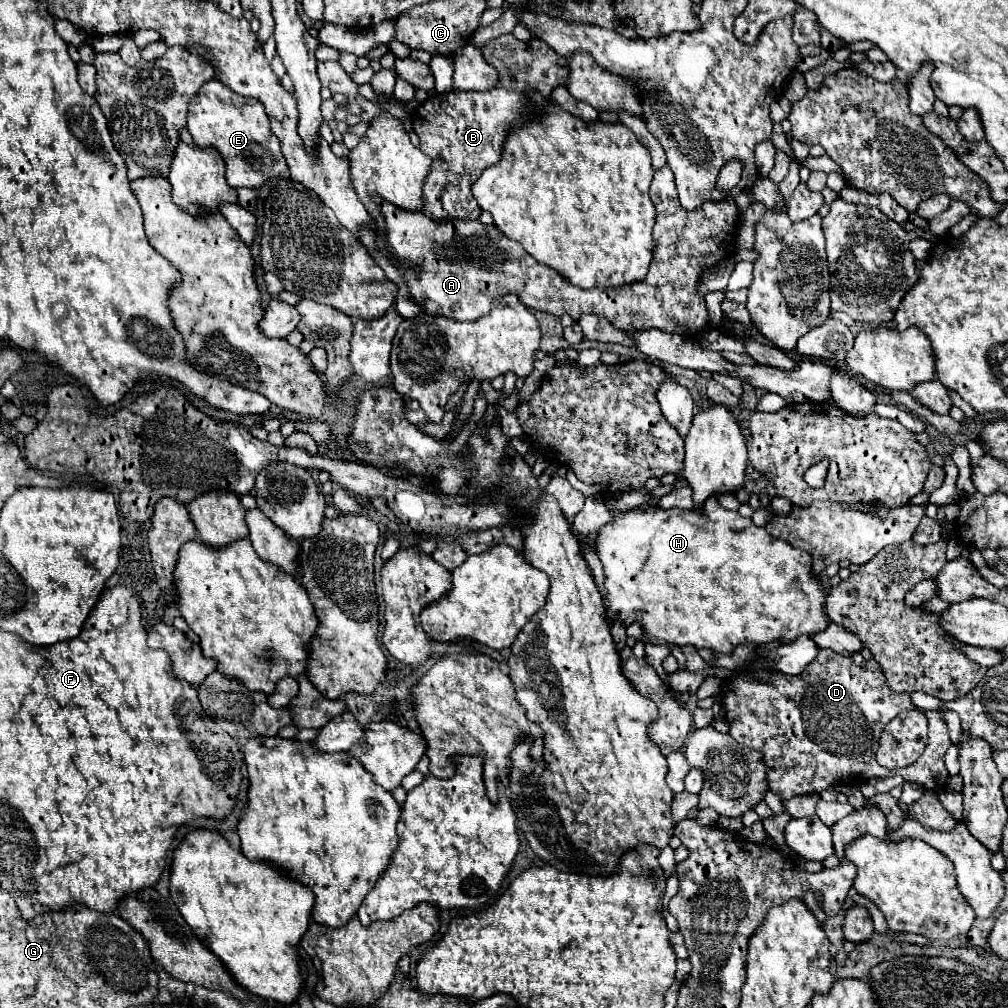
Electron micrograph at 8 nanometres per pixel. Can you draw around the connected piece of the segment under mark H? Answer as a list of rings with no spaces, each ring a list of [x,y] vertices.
[[[715,496],[707,498],[703,504],[703,510],[679,510],[679,508],[659,508],[659,506],[649,506],[649,508],[633,508],[633,510],[619,510],[619,508],[609,508],[609,514],[613,520],[605,526],[599,528],[599,534],[595,538],[595,552],[603,564],[605,572],[605,588],[607,588],[607,612],[605,618],[611,622],[621,622],[623,626],[629,626],[633,622],[639,622],[643,632],[651,638],[661,640],[663,644],[673,644],[673,646],[695,646],[695,648],[711,648],[715,652],[731,652],[737,644],[745,642],[755,642],[755,644],[767,644],[771,640],[781,638],[783,642],[793,642],[801,634],[811,634],[825,630],[829,620],[823,614],[823,602],[825,602],[825,592],[819,584],[819,580],[811,574],[811,554],[799,548],[793,548],[789,542],[773,538],[767,534],[763,528],[755,526],[751,518],[741,518],[739,512],[725,510]]]

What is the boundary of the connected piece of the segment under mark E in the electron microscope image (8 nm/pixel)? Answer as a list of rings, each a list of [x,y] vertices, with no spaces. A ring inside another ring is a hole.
[[[215,78],[205,82],[191,98],[187,110],[187,130],[199,146],[213,146],[227,166],[227,182],[233,188],[259,188],[271,176],[285,172],[287,164],[279,140],[269,130],[269,118],[259,102],[227,90]]]

